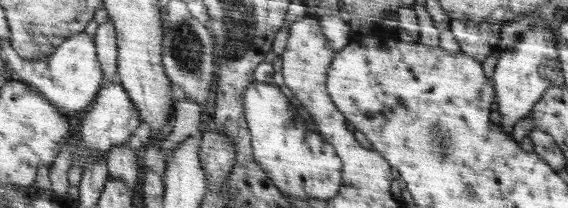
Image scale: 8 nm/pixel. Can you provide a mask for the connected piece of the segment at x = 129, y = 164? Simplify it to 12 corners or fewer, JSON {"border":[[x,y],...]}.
{"border":[[126,142],[111,150],[110,178],[131,192],[140,176],[136,153]]}

